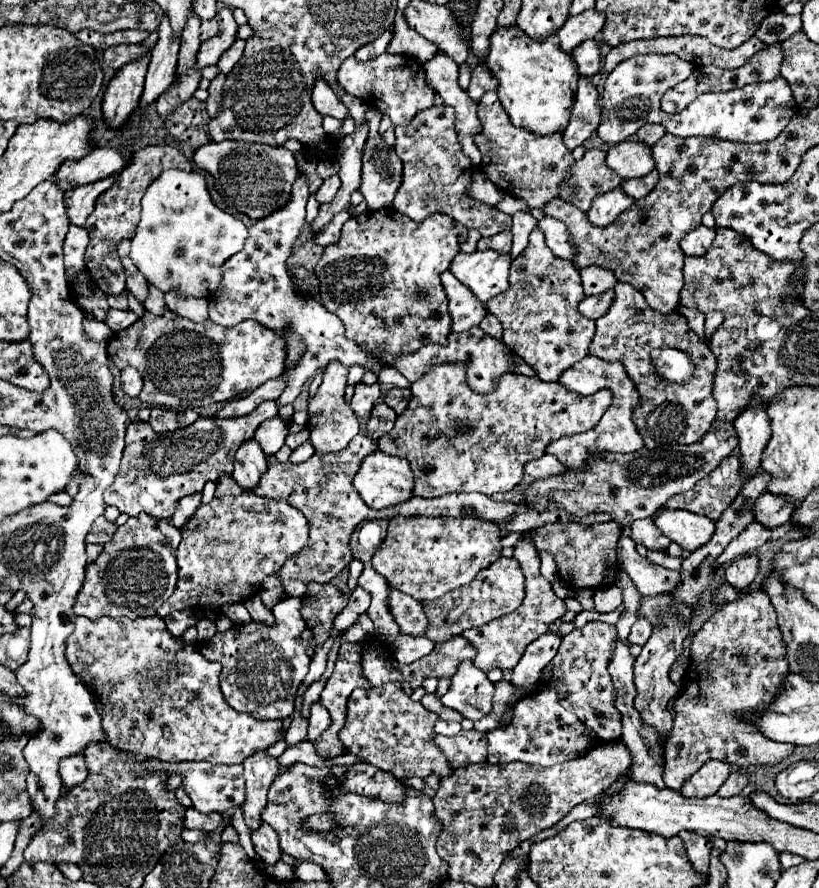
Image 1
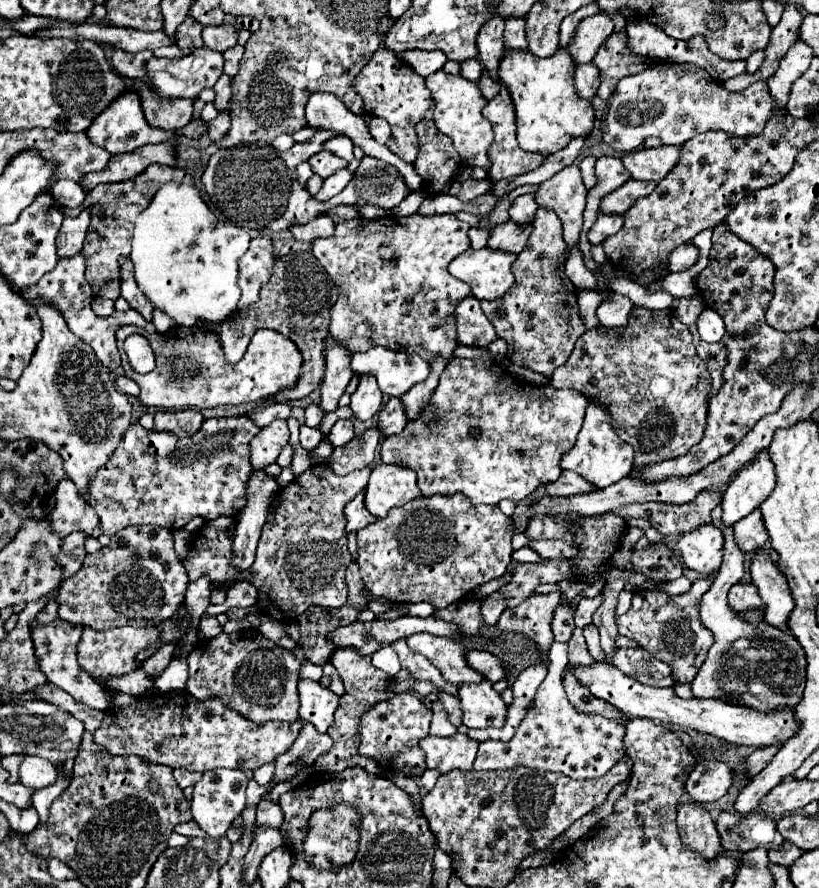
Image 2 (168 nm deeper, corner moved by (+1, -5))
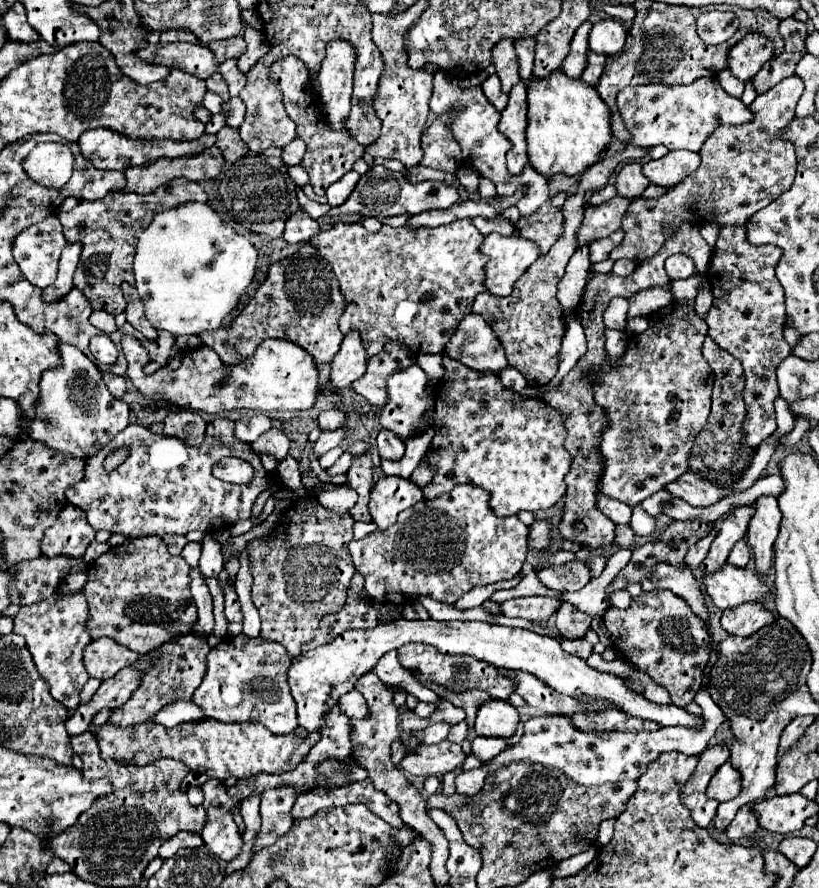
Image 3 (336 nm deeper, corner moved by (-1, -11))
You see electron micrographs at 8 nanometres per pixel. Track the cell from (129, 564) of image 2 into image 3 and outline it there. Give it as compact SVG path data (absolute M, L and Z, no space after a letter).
M146 535L138 539L128 539L122 545L110 547L102 557L98 557L90 567L88 567L88 581L86 589L82 591L88 599L88 633L92 639L100 637L110 637L118 645L128 647L130 651L136 653L148 653L168 639L180 635L180 633L190 633L192 625L196 621L196 603L190 595L190 577L188 577L190 565L178 555L170 555L166 549L166 543L158 535Z

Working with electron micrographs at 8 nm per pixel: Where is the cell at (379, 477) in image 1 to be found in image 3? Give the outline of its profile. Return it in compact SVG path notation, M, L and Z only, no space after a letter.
M382 475L372 487L368 509L378 529L386 529L396 521L400 511L412 507L420 499L422 491L420 487L410 483L410 479Z

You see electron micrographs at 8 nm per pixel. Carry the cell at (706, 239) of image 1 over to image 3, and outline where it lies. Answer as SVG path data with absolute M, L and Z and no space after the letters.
M672 255L666 259L666 273L670 279L686 279L696 273L696 267L688 255Z

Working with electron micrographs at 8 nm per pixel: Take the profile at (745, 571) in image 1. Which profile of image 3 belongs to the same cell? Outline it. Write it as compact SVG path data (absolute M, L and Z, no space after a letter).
M758 601L740 603L722 613L722 627L726 629L726 633L738 637L748 637L772 621L774 621L774 613Z

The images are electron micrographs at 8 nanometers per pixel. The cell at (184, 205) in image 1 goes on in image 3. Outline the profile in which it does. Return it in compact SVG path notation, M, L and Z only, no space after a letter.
M188 201L154 215L134 255L134 287L144 301L146 319L172 335L220 329L254 279L256 257L252 241L228 227L208 203Z

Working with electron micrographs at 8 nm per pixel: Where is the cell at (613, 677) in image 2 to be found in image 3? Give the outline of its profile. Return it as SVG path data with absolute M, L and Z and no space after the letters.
M390 621L380 623L374 629L350 629L338 635L338 639L316 647L314 651L308 651L306 655L294 657L290 667L288 685L292 691L292 697L298 707L298 723L306 731L320 731L326 719L326 713L338 703L338 699L354 689L354 683L360 675L366 671L372 671L378 659L392 651L400 649L406 643L426 643L436 647L440 653L448 655L470 655L480 661L486 661L494 667L506 667L506 669L520 669L536 675L544 683L548 683L552 689L556 689L562 695L570 695L580 701L608 701L616 707L620 707L630 717L642 717L656 721L662 727L668 725L680 725L680 727L702 727L704 717L692 715L676 705L658 705L646 699L642 693L634 691L626 679L616 677L612 673L602 673L592 669L584 659L566 655L560 647L558 639L544 637L538 633L532 633L528 629L512 629L502 625L490 625L480 621Z

